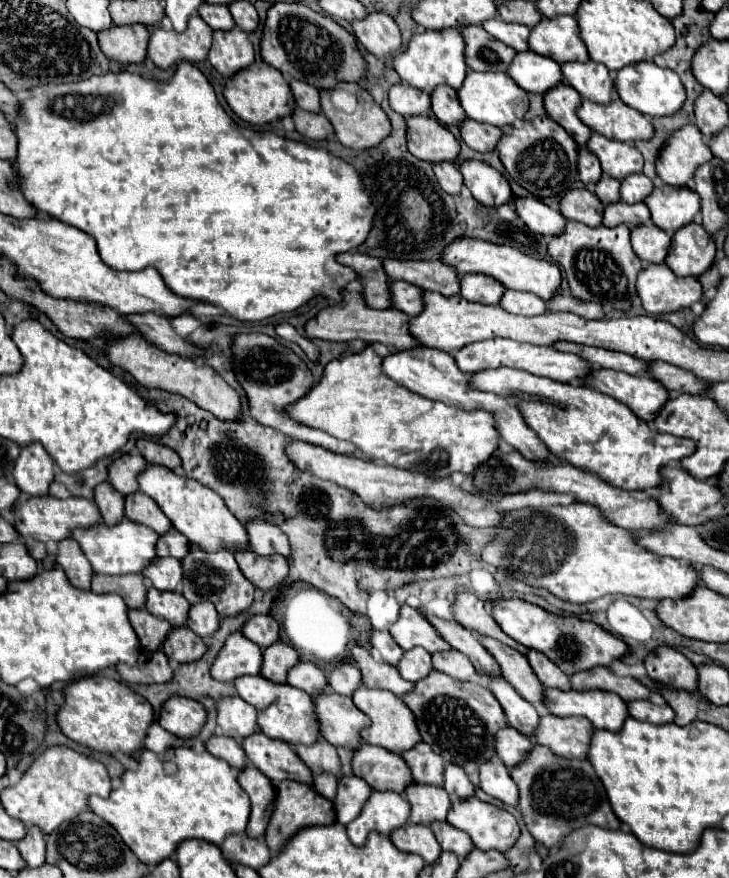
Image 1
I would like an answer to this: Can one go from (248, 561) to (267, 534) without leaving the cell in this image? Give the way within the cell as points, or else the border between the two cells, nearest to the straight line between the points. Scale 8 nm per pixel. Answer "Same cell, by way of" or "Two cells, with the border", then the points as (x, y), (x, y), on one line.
Two cells, with the border (250, 549), (260, 556), (271, 556), (275, 553), (278, 553), (279, 555), (284, 555), (286, 558), (288, 558)

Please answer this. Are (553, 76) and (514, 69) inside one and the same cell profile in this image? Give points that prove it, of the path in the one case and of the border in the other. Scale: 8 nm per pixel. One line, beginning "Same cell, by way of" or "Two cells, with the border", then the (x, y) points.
Same cell, by way of (534, 70)

